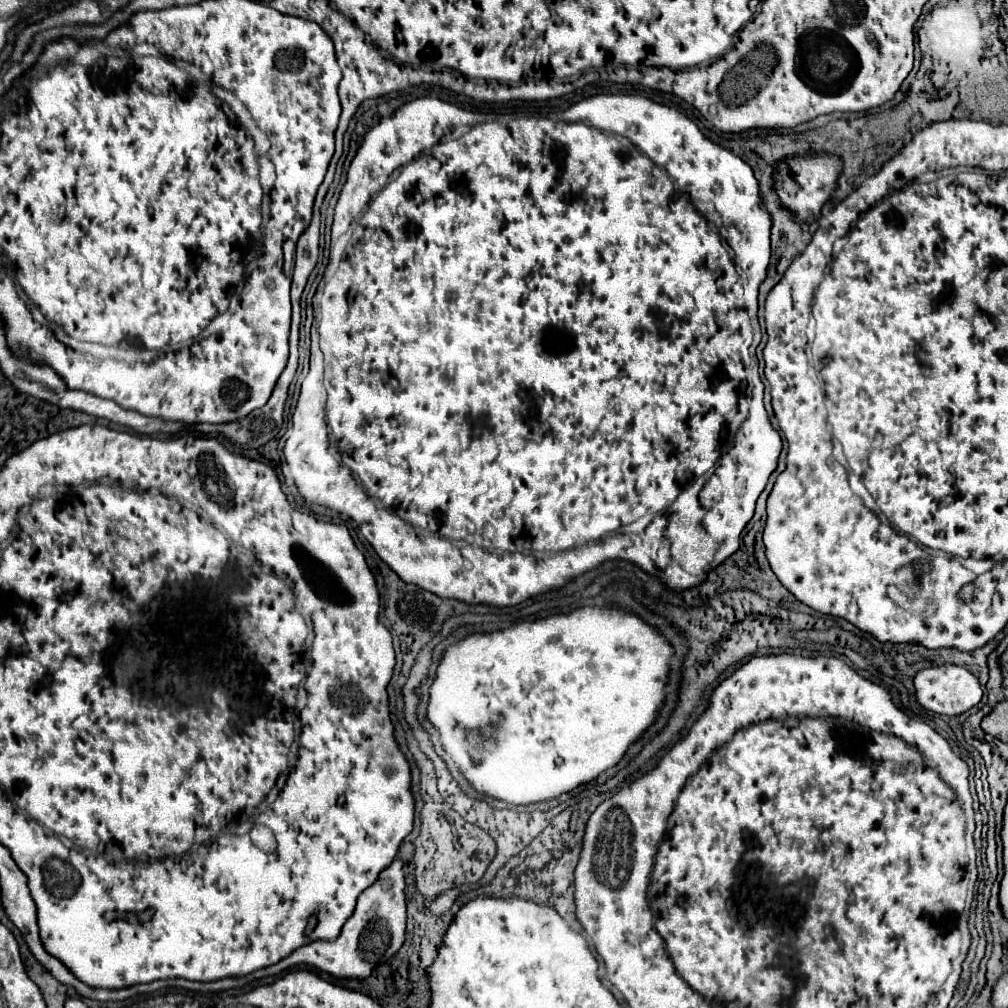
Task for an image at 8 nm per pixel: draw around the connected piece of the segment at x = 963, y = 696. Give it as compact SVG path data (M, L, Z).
M942 665L942 667L920 671L914 679L914 687L916 687L916 699L922 707L940 715L950 715L950 717L970 711L982 699L982 687L978 679L970 671L956 665Z

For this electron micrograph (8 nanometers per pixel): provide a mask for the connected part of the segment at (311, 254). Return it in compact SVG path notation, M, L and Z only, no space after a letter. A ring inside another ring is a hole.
M316 215L310 223L310 227L304 231L304 235L298 239L296 245L295 267L290 289L290 301L292 301L292 321L300 323L300 295L308 281L308 275L318 263L320 253L320 217Z

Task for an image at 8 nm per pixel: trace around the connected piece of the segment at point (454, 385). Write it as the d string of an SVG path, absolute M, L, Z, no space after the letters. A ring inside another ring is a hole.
M608 94L608 95L594 95L594 97L588 97L588 99L584 99L584 101L580 101L580 103L576 103L576 104L574 104L574 105L573 105L573 106L571 106L571 107L570 107L570 108L568 108L568 109L567 109L567 110L565 110L565 111L561 111L561 112L557 112L557 113L553 113L553 114L549 114L549 115L544 115L544 116L541 116L541 115L521 115L521 116L517 116L517 115L509 115L509 114L506 114L506 115L502 115L502 114L494 114L494 113L483 113L483 112L480 112L480 111L476 111L476 110L469 110L469 109L464 109L464 108L462 108L462 107L456 107L456 105L450 105L450 103L444 103L444 101L440 101L440 99L434 99L434 97L422 97L422 99L416 99L416 101L410 101L410 103L406 103L406 105L404 105L404 107L400 107L400 109L398 109L398 111L396 111L396 113L394 113L394 115L392 115L392 117L386 117L386 119L382 119L382 121L380 121L380 123L378 123L378 125L376 125L376 127L374 127L374 129L370 129L370 131L368 131L368 133L366 133L366 137L364 137L364 141L362 141L362 145L360 145L360 149L358 149L358 153L356 153L356 157L354 157L354 159L352 159L352 163L350 163L350 169L348 169L348 175L346 175L346 183L344 183L344 187L342 187L342 193L340 193L340 199L338 199L338 203L336 203L336 209L334 209L334 221L333 221L333 224L332 224L332 229L331 229L331 250L330 250L330 258L329 258L329 263L328 263L328 265L327 265L327 268L326 268L326 270L325 270L325 272L324 272L324 274L323 274L323 278L322 278L322 280L321 280L321 282L320 282L320 283L319 283L319 285L318 285L318 288L317 288L317 291L316 291L316 294L315 294L315 295L314 295L314 297L313 297L313 311L314 311L314 321L313 321L313 325L312 325L312 327L311 327L311 347L310 347L310 367L309 367L309 371L308 371L308 375L306 375L306 379L304 379L304 383L302 383L302 389L300 389L300 399L298 399L298 405L296 405L296 411L294 411L294 417L292 417L292 421L294 421L294 427L292 427L292 435L290 435L290 439L288 439L288 441L286 441L286 447L284 447L284 455L286 455L286 461L288 461L288 465L290 465L290 473L292 473L292 477L294 477L294 481L296 481L296 485L298 485L298 491L300 491L300 493L302 493L302 497L304 497L304 499L308 499L308 501L312 501L312 503L318 503L318 505L324 505L324 507L330 507L330 509L334 509L334 511L340 511L340 513L344 513L344 515L348 515L348 517L350 517L350 519L354 519L354 521L356 521L356 523L358 523L358 525L360 525L360 533L362 533L362 535L364 535L364 537L366 537L366 539L368 539L368 543L370 543L370 545L372 545L372 547L374 547L374 551L376 551L376 553L378 553L378 557L380 557L380 559L382 559L382 561L384 561L384 563L386 563L386 565L388 565L388 567L390 567L390 569L392 569L392 571L394 571L394 573L396 573L396 575L398 575L398 577L400 577L400 579L402 579L402 581L404 581L404 583L412 583L412 585L416 585L416 587L420 587L420 589L424 589L424 591L430 591L430 593L434 593L434 595L438 595L438 597L442 597L442 599L458 599L458 601L464 601L464 603L468 603L468 605L480 605L480 603L482 603L482 605L492 605L492 607L514 607L514 605L518 605L518 603L522 603L522 601L526 601L526 599L532 599L532 597L536 597L536 595L542 595L542 593L546 593L546 591L548 591L548 589L550 589L550 591L552 591L552 589L562 589L562 587L564 587L564 585L566 585L566 583L570 583L570 581L572 581L572 579L576 579L576 577L578 577L578 575L584 575L584 573L586 573L586 571L592 571L592 569L596 569L596 567L598 567L598 565L602 565L602 563L604 563L604 561L614 561L614 559L624 559L624 561L630 561L630 563L634 563L634 565L638 565L638 567L640 567L640 569L642 569L642 571L646 571L646 573L650 573L650 575L654 575L654 577L658 577L658 579L660 579L660 581L662 581L662 585L664 585L664 587L666 587L666 589L670 589L670 591L674 591L674 593L682 593L682 591L686 591L686 589L692 589L692 587L698 587L698 583L702 583L702 579L700 579L700 577L706 577L706 571L710 571L710 569L712 569L712 566L713 566L713 565L714 565L714 567L717 567L717 566L719 566L719 565L720 565L720 564L722 564L722 563L723 563L723 562L724 562L724 561L726 561L726 559L728 559L728 557L730 557L730 555L732 555L732 553L736 553L736 551L738 551L738 547L740 547L740 533L742 533L742 531L744 531L744 527L746 527L746 525L748 525L748 521L750 521L750 519L752 519L752 515L754 515L754 505L756 505L756 499L758 499L758 497L760 497L760 493L762 493L762 491L764 491L764 487L766 487L766 481L768 481L768 477L770 477L770 473L772 473L772 471L774 471L774 469L776 469L776 461L778 461L778 455L780 455L780 451L782 451L782 441L780 441L780 435L778 435L778 431L774 431L774 429L772 429L772 425L770 425L770 421L768 421L768 415L766 415L766 409L764 409L764 403L762 403L762 395L764 395L764 385L762 385L762 381L761 381L761 378L760 378L760 375L759 375L759 372L758 372L758 361L757 361L757 359L756 359L756 351L755 351L755 349L756 349L756 346L757 346L757 344L759 344L759 342L760 342L760 341L761 341L761 337L762 337L762 335L761 335L761 331L760 331L760 326L759 326L759 322L758 322L758 317L757 317L757 312L758 312L758 285L760 285L760 283L762 283L762 281L764 281L764 277L766 277L766 267L768 267L768 261L770 261L770 229L772 229L772 217L770 217L770 213L768 213L768 211L766 211L766 207L764 207L764 205L762 205L762 199L760 199L760 189L758 189L758 181L756 181L756 177L754 177L754 173L752 173L752 167L750 167L750 165L748 165L748 163L744 163L744 161L742 161L742 159L740 159L740 157L738 157L738 155L734 155L734 153L732 153L732 151L728 151L728 149L724 149L724 147L720 147L720 145L716 145L716 143L712 143L712 141L708 141L708 139L706 139L706 137L704 137L704 133L702 133L702 131L700 131L700 129L698 129L698 127L696 127L696 125L694 125L694 123L692 123L692 121L690 121L690 119L688 119L688 117L686 117L686 115L682 115L682 113L678 113L678 111L676 111L676 109L670 109L670 107L664 107L664 105L658 105L658 103L654 103L654 101L650 101L650 99L644 99L644 97L641 97L641 96L638 96L638 95L620 95L620 94ZM716 461L718 461L718 467L716 467L716 471L714 471L714 473L712 473L712 477L710 477L710 479L708 479L708 481L706 481L706 485L704 485L704 487L702 487L702 491L700 491L700 503L698 503L698 497L696 497L696 495L698 495L698 493L696 493L696 491L692 491L692 487L690 487L690 489L684 489L684 487L688 487L688 485L690 485L690 483L692 483L692 481L694 481L694 479L696 479L696 477L700 477L700 475L704 475L704 473L706 473L706 471L708 471L708 469L710 469L710 467L714 467L714 463L716 463ZM658 511L662 511L662 515L666 515L666 517L668 517L668 519L666 519L666 517L662 517L662 515L660 515L660 517L656 517L656 519L654 519L654 523L650 523L650 525L648 525L648 527L646 527L646 529L644 529L644 531L642 531L642 532L640 532L640 533L627 533L627 532L623 532L623 533L621 533L621 532L620 532L620 530L621 530L621 529L623 529L623 527L624 527L624 526L626 526L626 525L628 525L628 524L631 524L631 523L633 523L633 522L635 522L635 521L637 521L637 520L638 520L638 519L640 519L640 517L642 517L642 515L654 515L654 513L658 513Z

